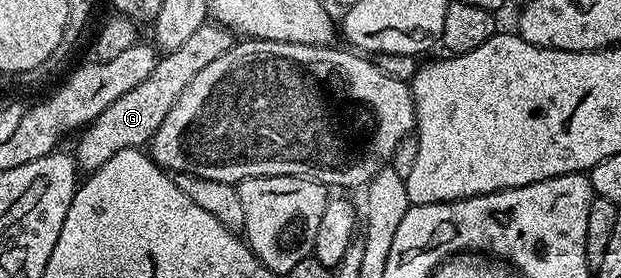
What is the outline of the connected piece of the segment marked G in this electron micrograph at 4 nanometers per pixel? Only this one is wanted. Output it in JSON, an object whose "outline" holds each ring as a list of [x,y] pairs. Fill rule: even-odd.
{"outline":[[[204,24],[181,44],[181,48],[166,51],[156,61],[153,72],[137,84],[137,88],[132,88],[130,92],[125,92],[125,96],[117,96],[105,112],[101,112],[88,122],[85,129],[78,135],[79,143],[73,149],[73,157],[78,169],[83,172],[90,172],[101,168],[109,156],[117,156],[117,152],[130,150],[132,148],[143,148],[151,141],[151,137],[161,128],[161,120],[169,116],[169,108],[177,104],[177,96],[185,92],[185,88],[205,68],[208,64],[213,64],[217,56],[225,56],[233,44],[232,31],[225,26],[218,24]]]}

